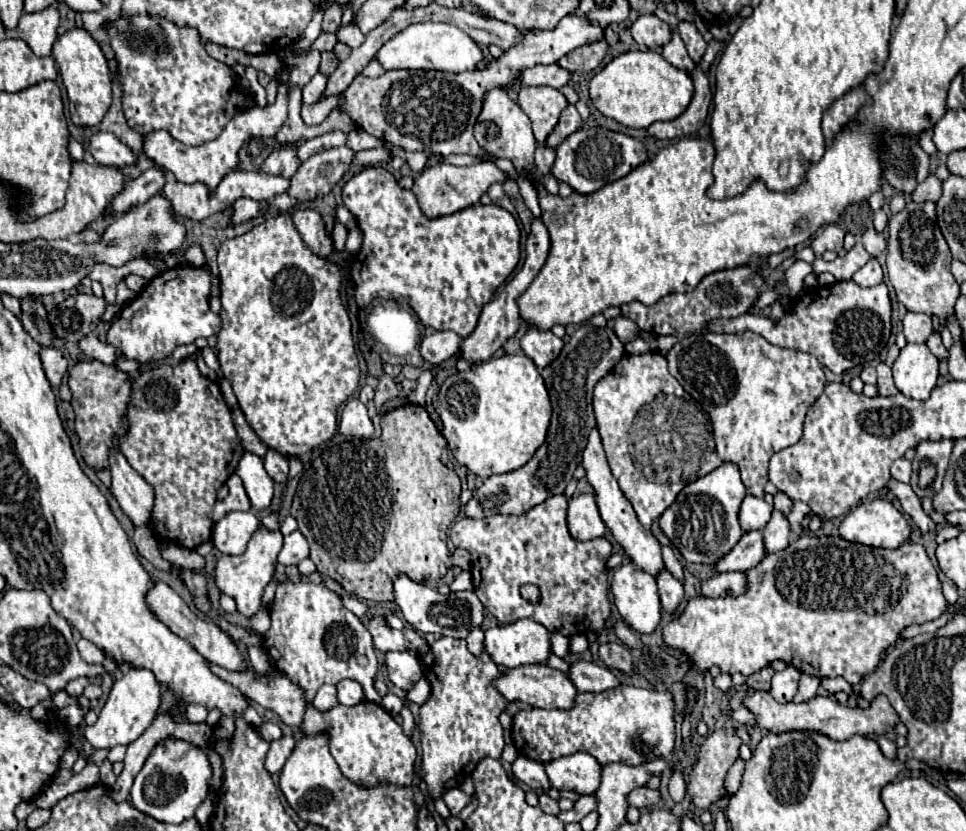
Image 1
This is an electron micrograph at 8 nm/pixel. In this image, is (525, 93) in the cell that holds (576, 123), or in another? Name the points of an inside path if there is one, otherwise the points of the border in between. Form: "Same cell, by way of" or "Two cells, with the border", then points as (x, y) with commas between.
Two cells, with the border (541, 144), (556, 127), (562, 110), (569, 105)

